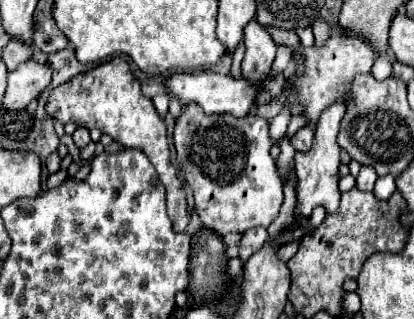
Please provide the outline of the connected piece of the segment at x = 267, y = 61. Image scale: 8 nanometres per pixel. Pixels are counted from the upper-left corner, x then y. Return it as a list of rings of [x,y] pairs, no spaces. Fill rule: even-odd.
[[[252,18],[244,28],[244,42],[246,42],[246,52],[240,74],[244,80],[256,86],[268,76],[272,68],[276,56],[276,44],[272,36],[266,32],[266,28],[256,22],[256,18]]]

